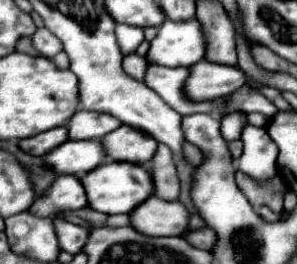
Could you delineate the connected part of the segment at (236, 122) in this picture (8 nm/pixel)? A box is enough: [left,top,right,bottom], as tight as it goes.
[221,113,247,141]

